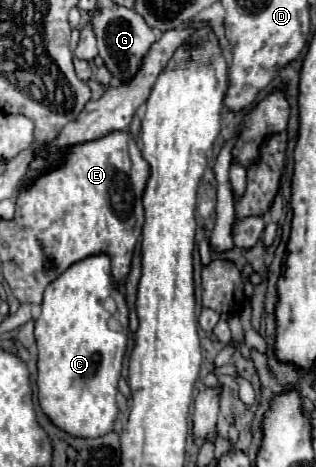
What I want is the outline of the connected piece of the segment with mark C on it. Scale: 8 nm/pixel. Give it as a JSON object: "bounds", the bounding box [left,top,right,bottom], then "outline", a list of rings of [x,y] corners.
{"bounds":[35,255,127,437],"outline":[[[107,255],[87,257],[73,263],[63,275],[47,285],[41,305],[41,315],[35,321],[37,341],[37,383],[39,405],[45,415],[63,431],[75,437],[99,437],[113,429],[117,419],[117,381],[121,377],[121,363],[127,349],[127,303],[111,279],[111,263]]]}

